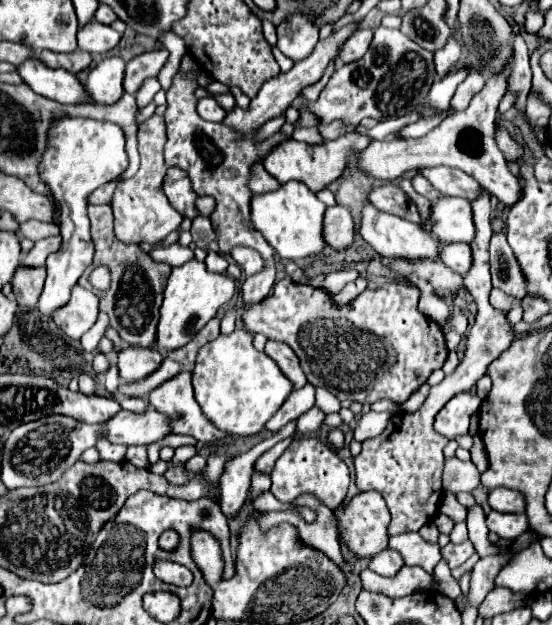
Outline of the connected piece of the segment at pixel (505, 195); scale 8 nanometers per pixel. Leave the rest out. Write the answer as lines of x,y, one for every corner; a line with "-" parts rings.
508,64
508,72
500,72
500,76
490,76
484,88
472,98
470,106
462,112
452,112
438,128
428,132
422,138
402,138
402,140
374,140
362,154
360,166
366,174
380,180
394,180
408,170
418,170
424,166
450,166
468,172
476,178
482,188
486,188
492,196
496,196
504,206
516,204
520,200
520,180
508,168
502,152
494,142
494,124
498,114
498,104
502,96
508,92
508,78
512,74
512,64

